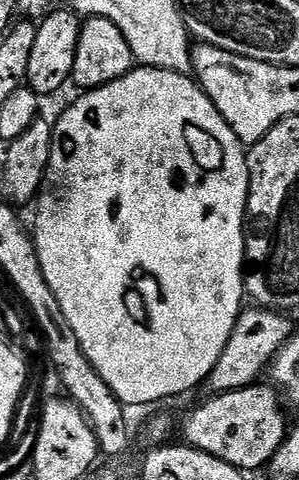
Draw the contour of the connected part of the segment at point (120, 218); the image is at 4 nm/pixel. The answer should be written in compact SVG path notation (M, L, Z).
M140 65L139 67L132 68L126 75L114 79L102 87L81 92L79 96L80 98L60 118L55 118L52 126L50 163L48 164L48 171L44 175L42 192L38 197L40 210L36 213L36 229L34 228L36 254L40 260L42 275L50 287L50 291L54 291L66 323L70 323L74 335L78 335L78 343L82 347L86 359L90 359L94 371L98 371L98 375L102 375L102 379L106 379L110 391L114 391L116 398L124 402L125 406L152 405L155 401L166 400L167 397L180 397L183 393L188 393L191 389L198 388L203 381L205 384L211 378L214 367L218 363L218 359L222 355L222 351L234 331L236 320L241 315L242 304L240 305L240 300L245 300L246 297L246 290L244 288L244 274L246 272L246 262L244 260L244 219L248 211L248 184L250 183L248 154L246 152L246 146L238 139L238 135L234 135L234 131L226 123L226 119L222 119L218 107L214 107L212 100L204 94L204 90L200 88L199 84L191 76L175 73L174 71L162 71L149 65Z

